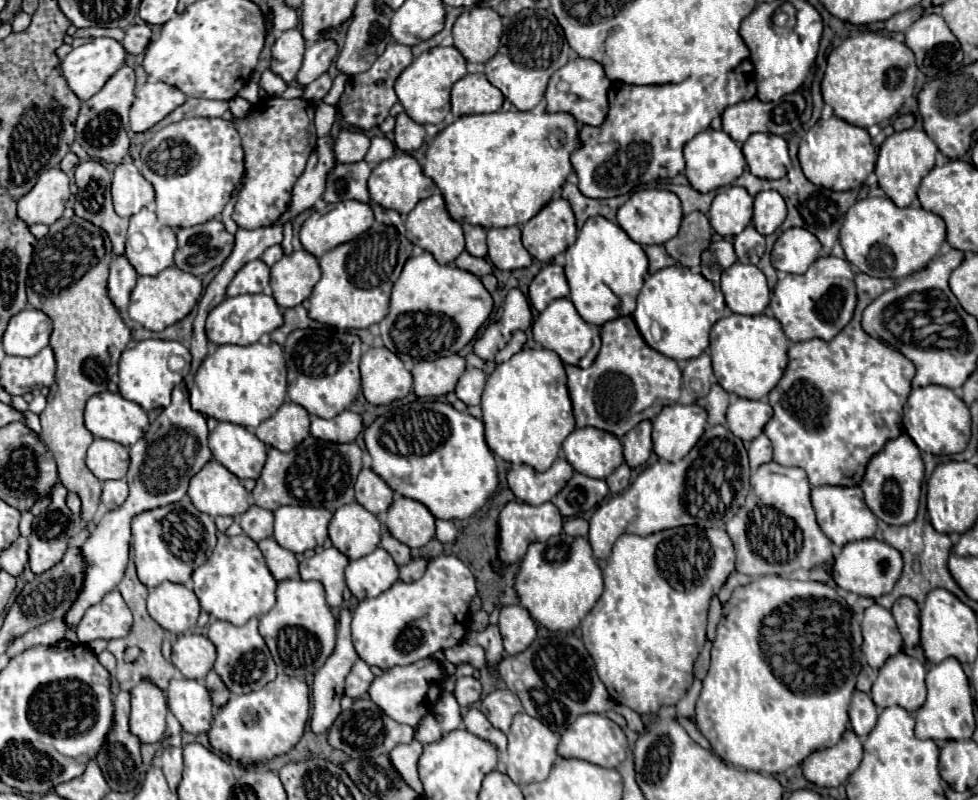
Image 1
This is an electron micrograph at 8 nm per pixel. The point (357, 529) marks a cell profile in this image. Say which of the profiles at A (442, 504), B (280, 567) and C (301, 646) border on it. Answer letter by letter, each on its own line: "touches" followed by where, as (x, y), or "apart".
A: apart
B: apart
C: apart

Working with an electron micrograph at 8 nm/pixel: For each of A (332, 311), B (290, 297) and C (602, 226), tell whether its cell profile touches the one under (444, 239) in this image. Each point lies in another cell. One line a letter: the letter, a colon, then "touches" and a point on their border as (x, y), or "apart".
A: touches (410, 241)
B: apart
C: apart

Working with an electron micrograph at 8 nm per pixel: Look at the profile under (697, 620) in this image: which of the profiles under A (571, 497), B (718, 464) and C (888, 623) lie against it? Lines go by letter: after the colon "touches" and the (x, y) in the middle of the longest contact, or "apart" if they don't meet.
A: apart
B: touches (659, 531)
C: apart

